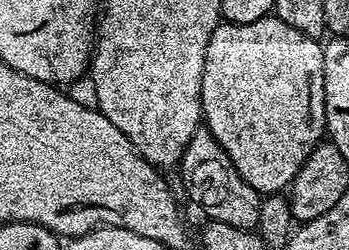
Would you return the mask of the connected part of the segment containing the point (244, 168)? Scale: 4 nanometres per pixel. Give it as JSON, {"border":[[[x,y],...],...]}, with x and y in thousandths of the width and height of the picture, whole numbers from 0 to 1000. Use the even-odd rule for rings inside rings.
{"border":[[[762,68],[716,92],[648,92],[642,84],[625,92],[622,112],[599,140],[593,212],[582,244],[576,456],[585,520],[602,524],[616,548],[616,564],[628,564],[628,580],[639,580],[639,612],[650,612],[650,628],[662,628],[662,660],[673,660],[673,676],[685,676],[685,708],[696,708],[696,724],[708,724],[708,740],[719,740],[719,756],[731,756],[736,776],[751,788],[814,768],[837,736],[845,692],[857,692],[868,644],[880,644],[885,616],[937,540],[931,520],[923,176],[905,156],[857,132],[857,116],[834,116],[834,100],[822,100],[822,84],[791,68]]]}

